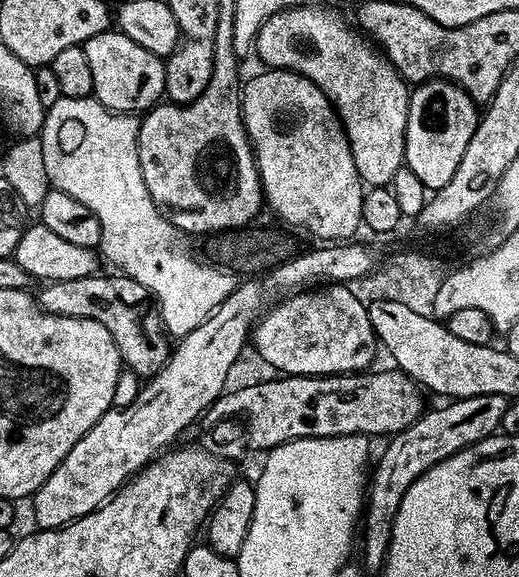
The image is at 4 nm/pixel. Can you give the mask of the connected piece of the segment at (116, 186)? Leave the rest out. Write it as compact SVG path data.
M60 96L57 102L53 102L51 108L46 109L46 116L41 131L41 147L45 154L45 174L51 188L61 190L65 194L69 194L69 198L77 198L77 202L81 202L81 206L89 206L89 210L97 218L97 222L101 228L101 238L99 239L98 251L101 253L102 259L112 264L112 269L118 270L122 275L132 276L137 282L141 282L141 286L145 286L151 292L154 303L161 309L163 317L163 327L166 329L168 337L174 336L176 332L186 334L192 332L196 324L205 322L205 318L209 318L216 308L221 307L227 301L229 294L233 294L233 290L237 286L237 276L234 272L227 271L226 268L214 263L208 262L206 259L191 256L191 252L187 249L184 233L180 232L175 225L167 221L167 217L159 211L159 208L153 202L153 198L149 194L149 190L145 186L145 178L141 174L141 162L139 161L139 125L140 117L135 114L126 112L112 112L101 101L86 96L85 98L69 98L68 96Z

